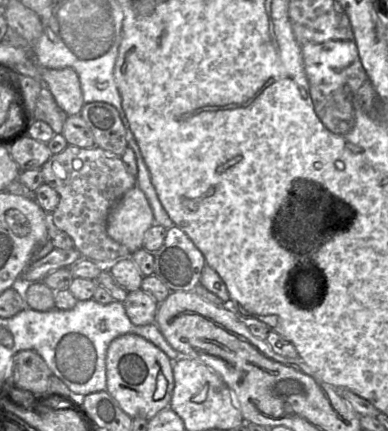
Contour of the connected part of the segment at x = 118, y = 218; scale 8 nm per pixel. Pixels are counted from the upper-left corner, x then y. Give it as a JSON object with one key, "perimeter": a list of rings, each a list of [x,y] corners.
{"perimeter":[[[136,185],[110,209],[107,218],[107,233],[110,238],[125,246],[132,254],[144,248],[146,232],[153,224],[154,216],[150,204],[143,191]]]}

